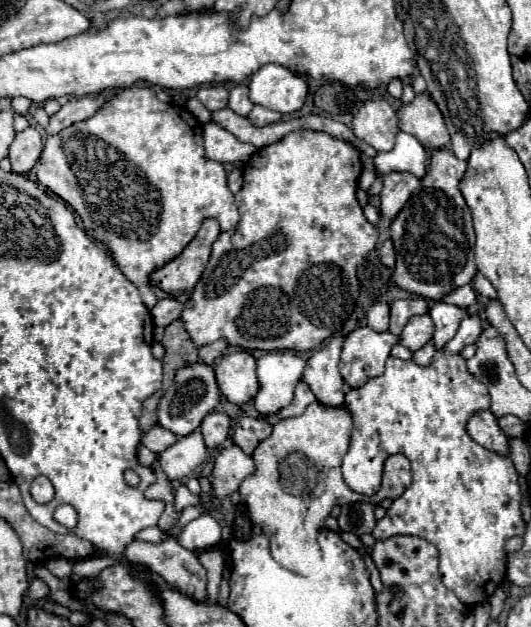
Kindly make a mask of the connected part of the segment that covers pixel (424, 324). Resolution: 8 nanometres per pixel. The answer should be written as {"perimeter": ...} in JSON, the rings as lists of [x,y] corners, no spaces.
{"perimeter":[[[429,315],[411,317],[401,333],[401,345],[409,347],[411,351],[421,349],[433,337],[433,321]]]}

